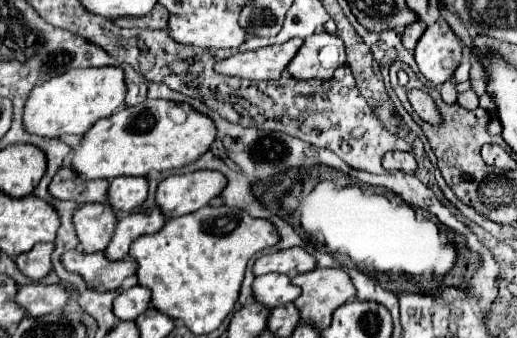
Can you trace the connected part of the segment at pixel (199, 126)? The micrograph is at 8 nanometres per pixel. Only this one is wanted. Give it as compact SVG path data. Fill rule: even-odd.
M148 99L144 103L138 103L134 107L120 107L114 115L98 121L82 139L80 145L74 147L74 157L72 157L72 167L80 177L86 179L114 179L120 175L148 175L150 171L166 171L166 169L178 169L184 165L190 165L198 161L214 143L216 139L216 125L214 121L200 113L194 111L188 103L174 103L174 101L164 101L164 99ZM180 107L186 113L186 119L182 123L176 123L170 117L170 109Z

